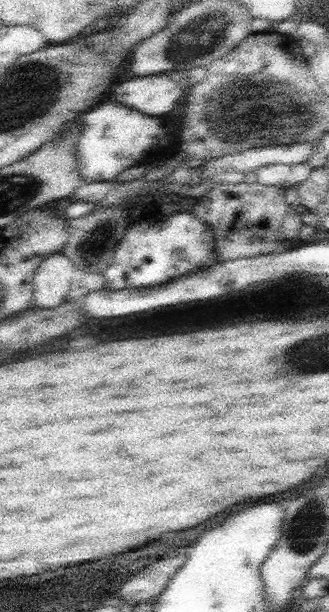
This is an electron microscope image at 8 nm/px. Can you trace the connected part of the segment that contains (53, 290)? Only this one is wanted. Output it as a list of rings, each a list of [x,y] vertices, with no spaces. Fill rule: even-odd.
[[[58,252],[48,256],[34,276],[34,307],[51,309],[63,304],[76,275],[75,265],[66,254]]]

